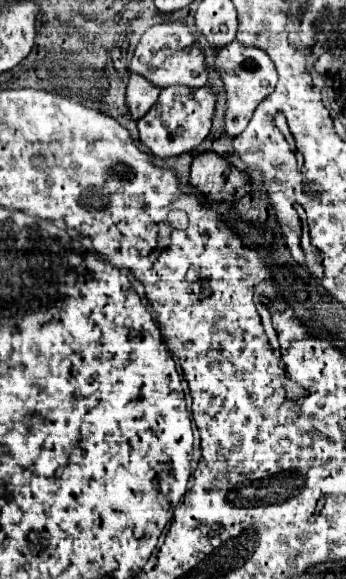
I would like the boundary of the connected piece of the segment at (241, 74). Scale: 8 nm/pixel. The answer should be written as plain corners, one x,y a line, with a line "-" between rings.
238,40
220,48
220,52
216,56
216,66
220,70
220,76
226,86
226,96
228,96
226,132
234,138
248,126
260,100
264,100
266,96
270,96
274,92
276,82
278,82
278,72
276,72
276,66
272,64
268,54
264,54
256,46
244,46

